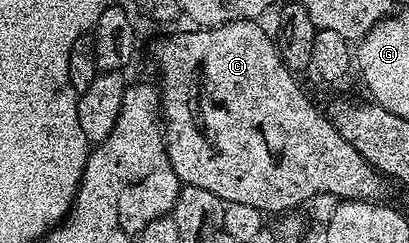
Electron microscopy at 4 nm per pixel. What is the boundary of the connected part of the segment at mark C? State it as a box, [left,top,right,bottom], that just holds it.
[154,18,383,215]

